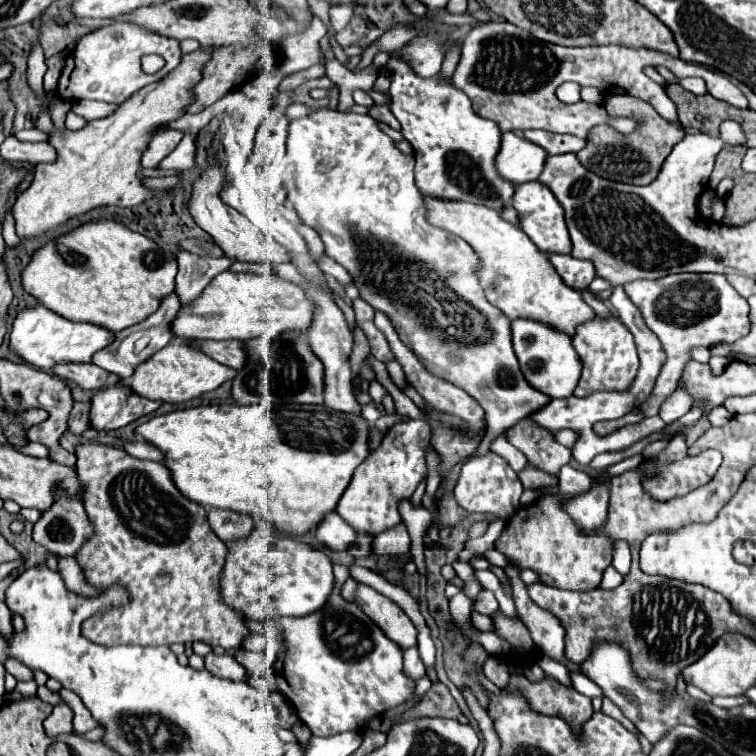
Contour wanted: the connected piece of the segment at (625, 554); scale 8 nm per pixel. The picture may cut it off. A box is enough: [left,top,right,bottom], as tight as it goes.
[612,541,632,575]

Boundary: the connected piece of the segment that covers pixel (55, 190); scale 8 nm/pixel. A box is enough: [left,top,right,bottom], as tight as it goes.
[12,47,212,239]

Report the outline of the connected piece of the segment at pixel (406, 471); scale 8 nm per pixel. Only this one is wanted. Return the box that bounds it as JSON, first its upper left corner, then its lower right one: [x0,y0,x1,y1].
[336,421,432,535]

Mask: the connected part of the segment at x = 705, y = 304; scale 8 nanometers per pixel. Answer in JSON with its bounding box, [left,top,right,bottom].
[624,273,750,417]

